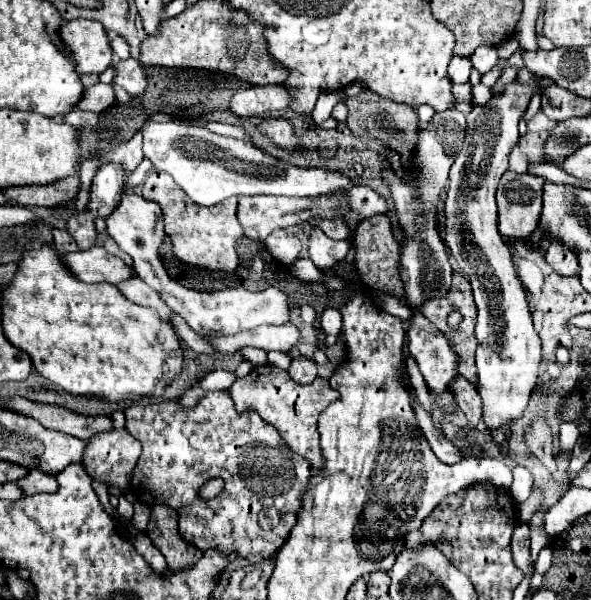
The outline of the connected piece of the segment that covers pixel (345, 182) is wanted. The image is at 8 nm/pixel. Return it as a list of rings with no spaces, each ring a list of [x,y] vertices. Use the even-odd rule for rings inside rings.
[[[147,121],[141,129],[143,133],[143,153],[145,159],[153,163],[157,171],[169,173],[175,183],[199,205],[211,207],[231,195],[289,195],[289,197],[315,197],[315,195],[329,195],[335,191],[343,191],[353,187],[353,181],[347,179],[341,173],[335,171],[323,171],[323,169],[301,169],[301,167],[291,167],[283,161],[277,161],[259,149],[251,147],[247,141],[239,141],[233,137],[223,137],[215,135],[203,127],[183,127],[179,123],[151,123]]]

